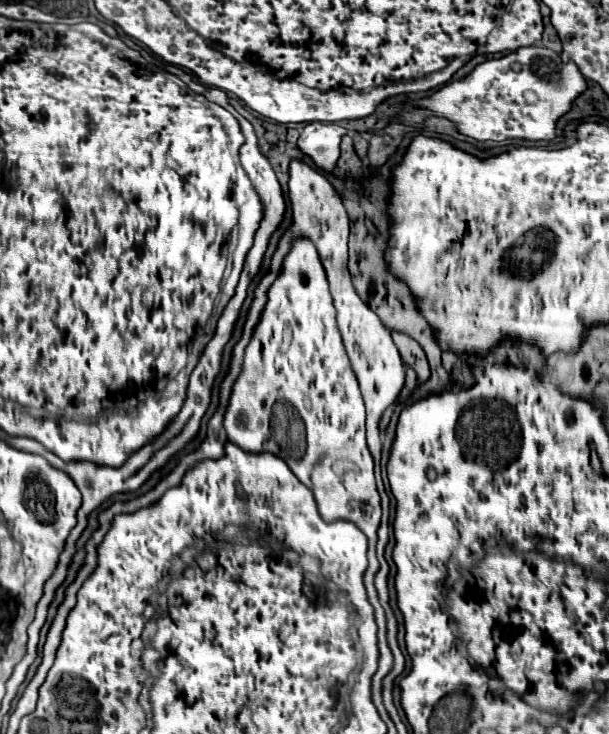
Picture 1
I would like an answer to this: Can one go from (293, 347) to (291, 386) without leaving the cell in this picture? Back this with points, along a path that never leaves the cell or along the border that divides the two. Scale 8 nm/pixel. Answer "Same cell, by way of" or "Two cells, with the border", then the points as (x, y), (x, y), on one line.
Same cell, by way of (294, 376)

